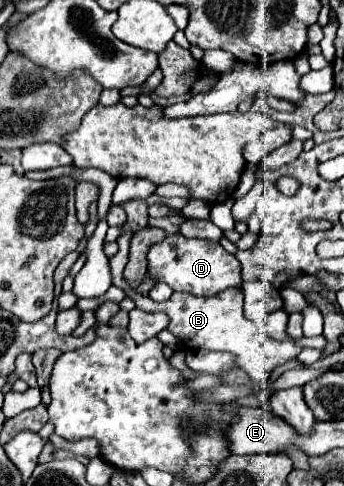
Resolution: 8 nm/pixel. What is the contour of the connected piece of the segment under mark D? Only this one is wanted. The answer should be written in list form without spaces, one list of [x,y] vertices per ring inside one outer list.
[[[180,233],[168,235],[162,243],[154,243],[148,249],[148,277],[164,281],[172,291],[184,291],[194,297],[214,295],[226,287],[236,287],[242,283],[242,265],[230,255],[220,243],[208,239],[188,239]]]

